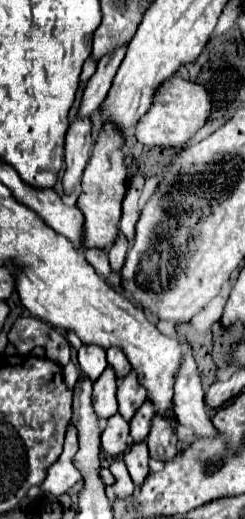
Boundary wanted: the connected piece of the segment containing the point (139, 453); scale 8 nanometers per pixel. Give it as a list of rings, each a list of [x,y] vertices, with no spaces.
[[[144,442],[140,444],[134,444],[126,454],[124,454],[124,462],[128,466],[128,472],[130,472],[130,478],[136,486],[142,484],[142,480],[146,480],[146,476],[150,474],[150,466],[148,466],[148,460],[150,460],[150,454],[148,454],[148,448]]]

